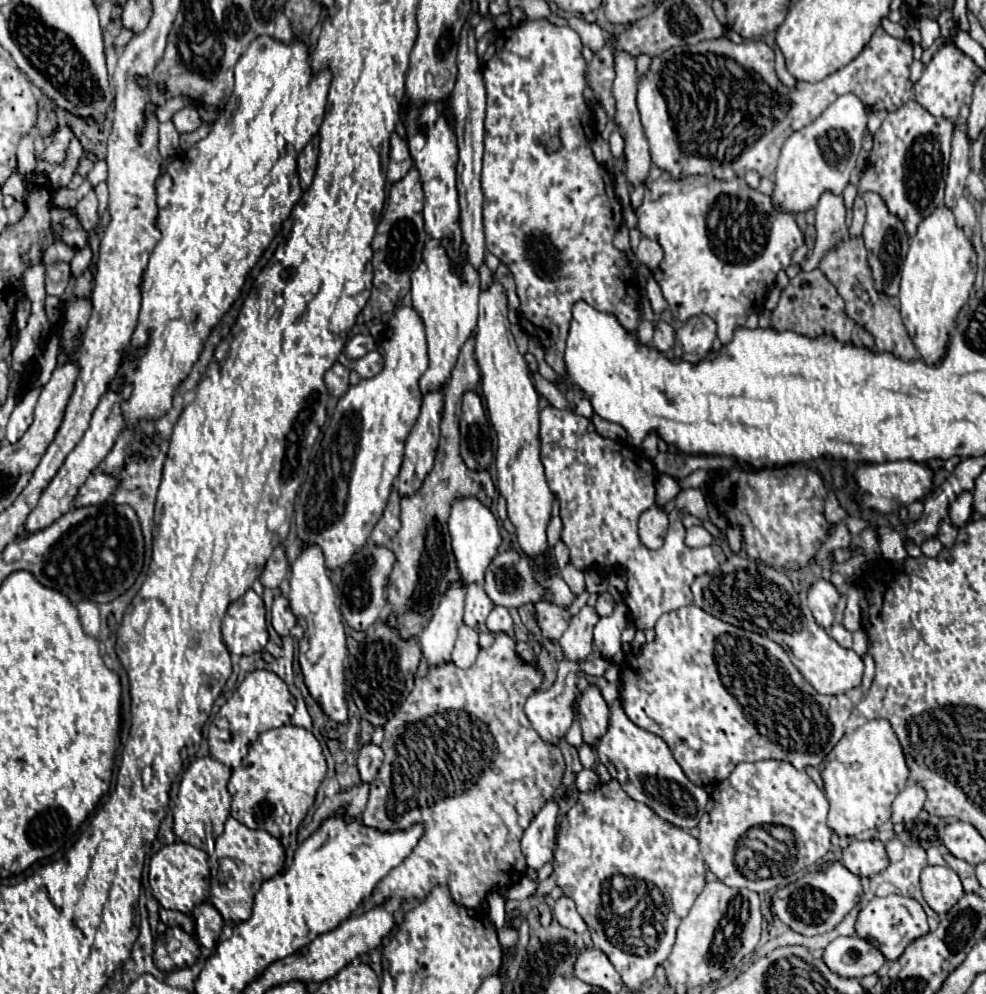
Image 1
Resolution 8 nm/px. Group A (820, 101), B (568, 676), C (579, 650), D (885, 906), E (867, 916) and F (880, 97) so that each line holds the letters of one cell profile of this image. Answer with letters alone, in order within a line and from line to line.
A F
B
C
D E

